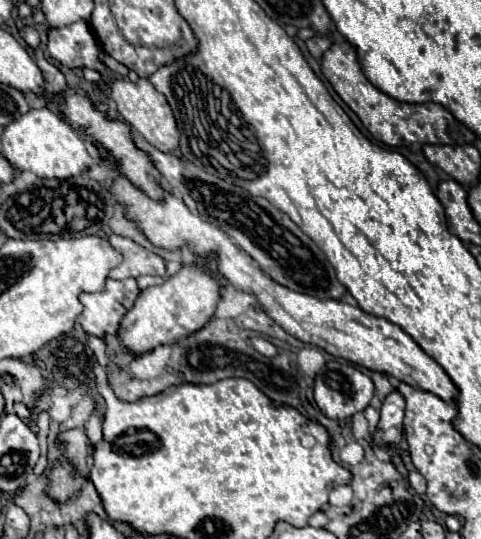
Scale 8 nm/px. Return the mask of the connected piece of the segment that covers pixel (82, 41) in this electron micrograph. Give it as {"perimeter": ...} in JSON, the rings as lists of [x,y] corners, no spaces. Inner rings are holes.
{"perimeter":[[[89,20],[63,28],[49,28],[45,48],[53,60],[67,68],[93,68],[101,74],[107,70],[107,66],[99,60],[101,46],[91,32]]]}

